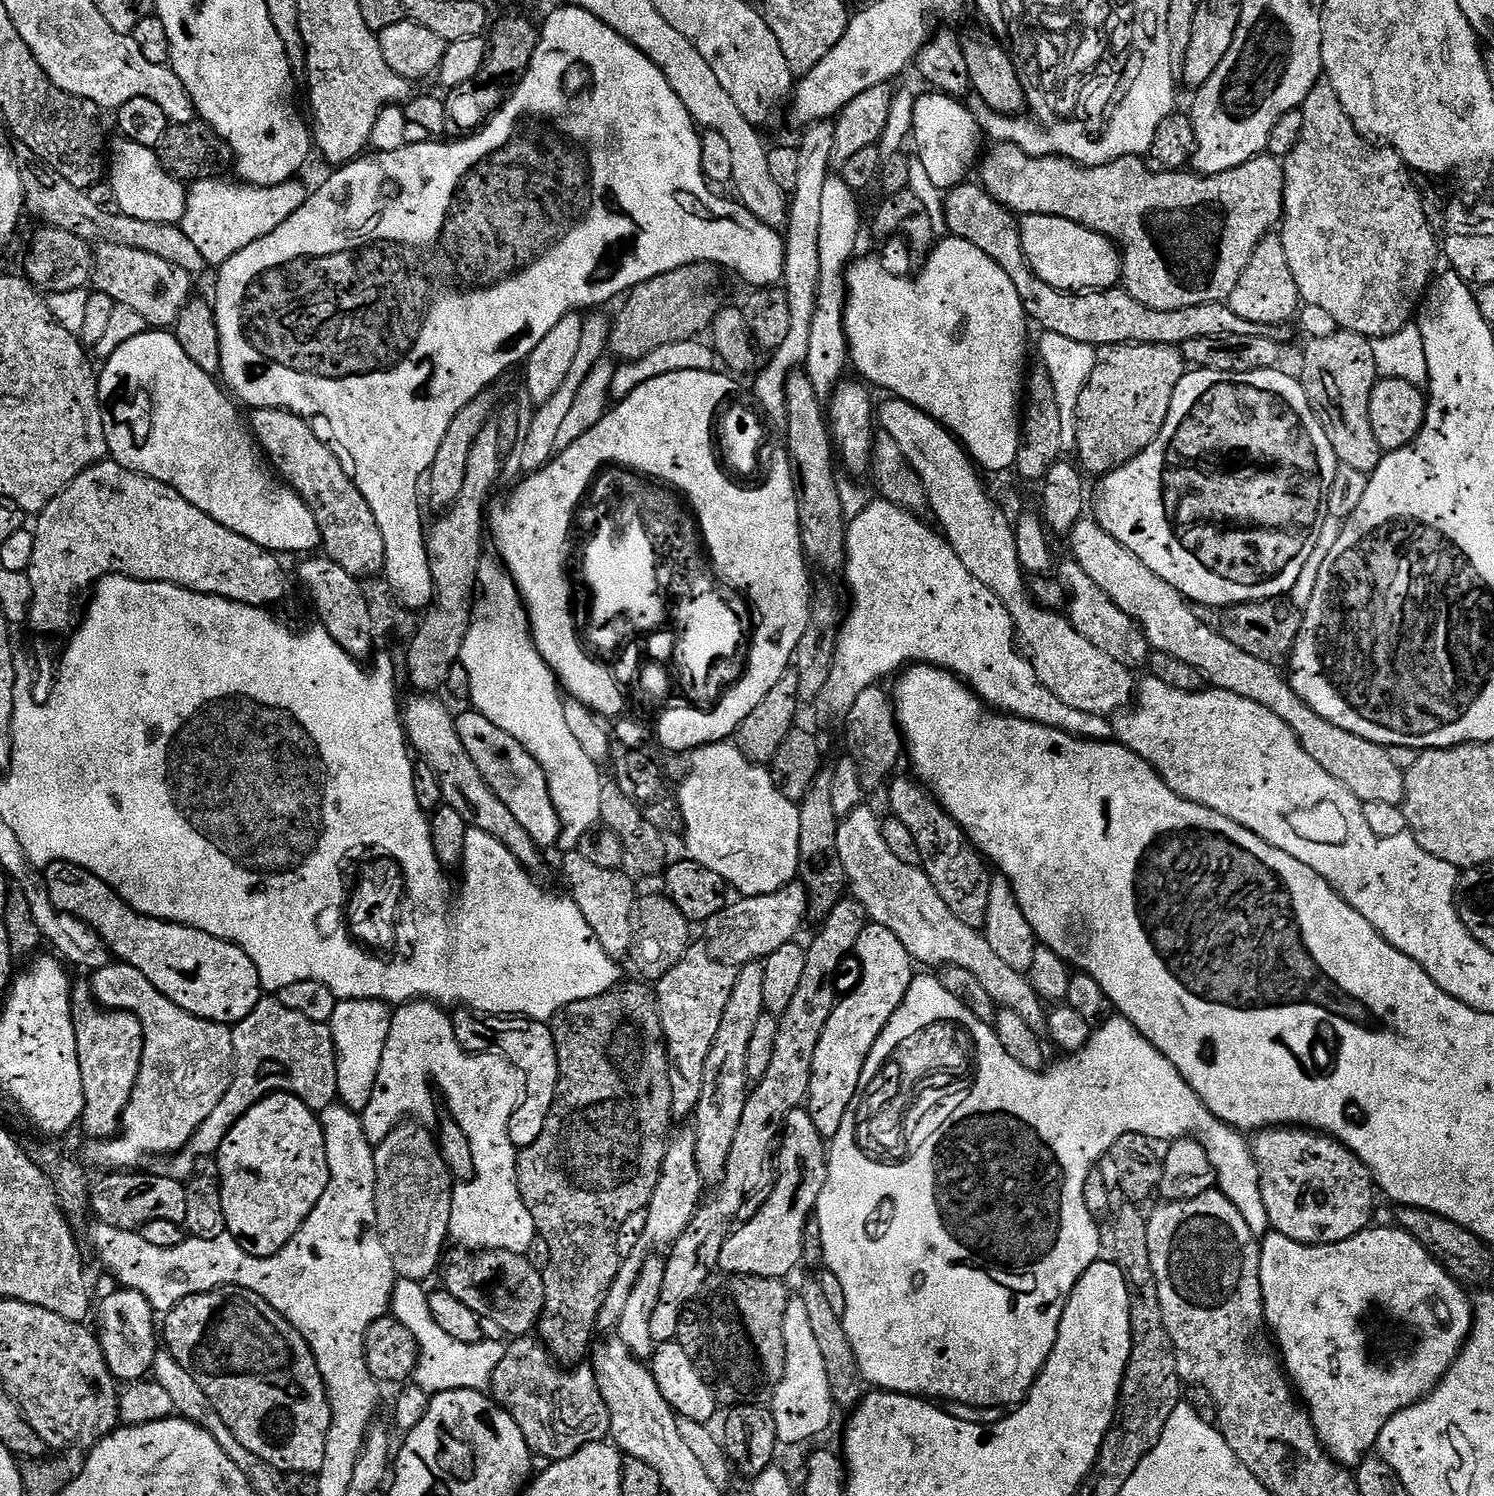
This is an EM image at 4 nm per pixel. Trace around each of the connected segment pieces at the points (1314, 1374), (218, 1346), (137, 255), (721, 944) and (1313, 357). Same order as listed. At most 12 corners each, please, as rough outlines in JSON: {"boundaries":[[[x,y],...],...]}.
{"boundaries":[[[1398,1226],[1272,1230],[1264,1318],[1320,1445],[1355,1466],[1472,1333]],[[233,1284],[163,1317],[234,1438],[320,1473],[332,1411],[306,1338]],[[101,243],[90,284],[168,330],[193,299],[190,273]],[[808,891],[729,903],[706,921],[708,953],[763,962],[809,919]],[[1309,339],[1298,379],[1337,461],[1371,476],[1372,340]]]}

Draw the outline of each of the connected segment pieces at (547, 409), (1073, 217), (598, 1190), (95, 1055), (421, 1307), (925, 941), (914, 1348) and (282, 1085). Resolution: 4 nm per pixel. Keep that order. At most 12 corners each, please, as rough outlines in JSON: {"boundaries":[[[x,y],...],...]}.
{"boundaries":[[[592,314],[566,380],[527,421],[522,473],[556,455],[554,441],[586,374],[608,352],[609,317]],[[996,142],[980,187],[1107,236],[1150,310],[1219,304],[1281,223],[1284,165],[1085,168]],[[647,983],[552,1017],[518,1190],[550,1246],[538,1336],[589,1355],[674,1128]],[[73,983],[82,1128],[121,1127],[144,1049],[132,1012]],[[419,1280],[395,1281],[391,1315],[416,1340],[414,1383],[487,1389],[505,1345],[458,1342]],[[881,817],[841,819],[838,854],[869,921],[917,965],[970,970],[1047,1033],[1027,975],[954,918],[923,868],[890,854]],[[913,975],[816,1203],[873,1389],[1007,1409],[1101,1259],[1086,1178],[1251,1143],[1125,1016],[980,1081]],[[279,998],[232,1028],[232,1085],[167,1175],[187,1181],[262,1098],[338,1100],[332,1029]]]}

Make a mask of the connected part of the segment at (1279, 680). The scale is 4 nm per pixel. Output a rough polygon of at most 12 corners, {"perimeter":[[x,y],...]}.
{"perimeter":[[1095,519],[1076,563],[1155,651],[1266,706],[1364,804],[1403,805],[1387,747],[1318,718]]}

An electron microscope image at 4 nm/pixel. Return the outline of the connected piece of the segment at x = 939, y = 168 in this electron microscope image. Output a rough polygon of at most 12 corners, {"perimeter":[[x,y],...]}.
{"perimeter":[[920,94],[912,140],[947,192],[979,161],[983,127],[959,99]]}

